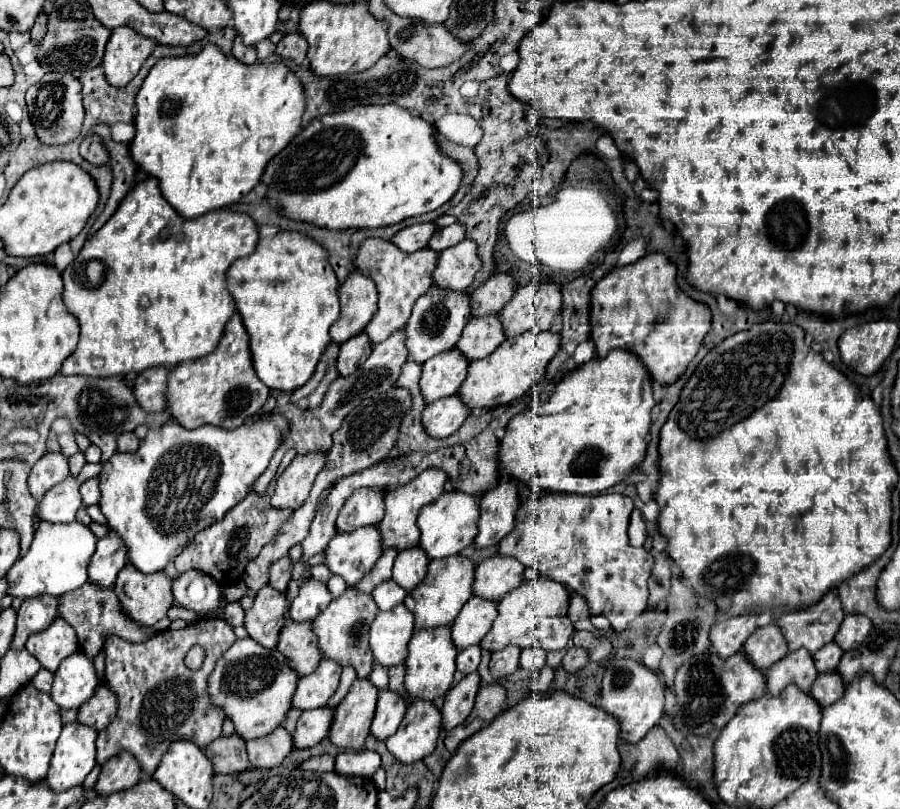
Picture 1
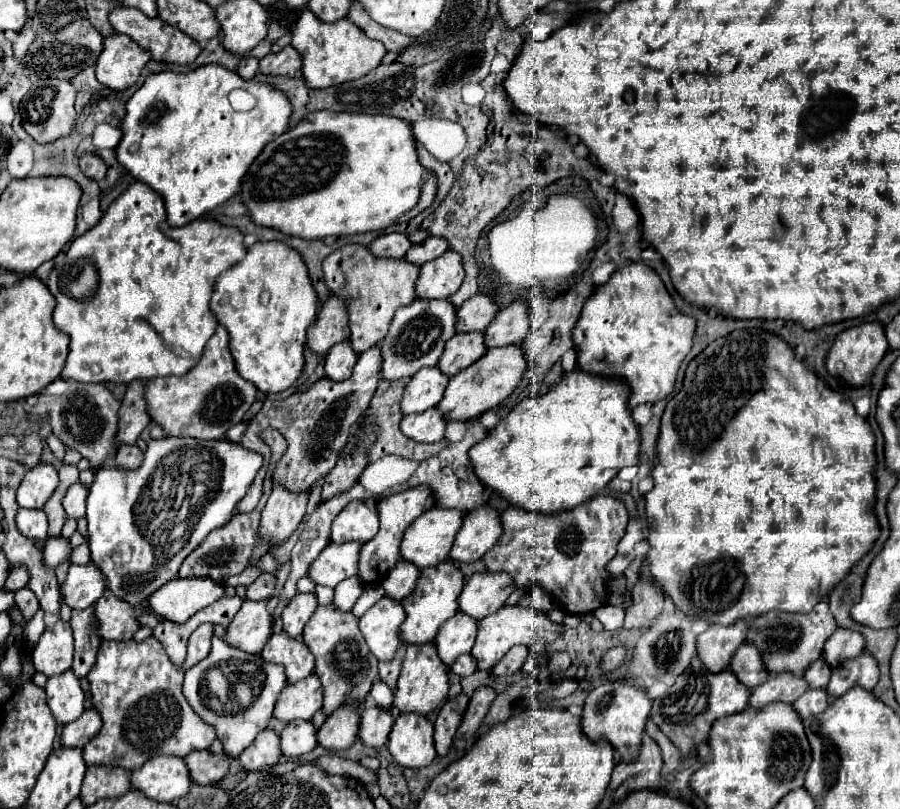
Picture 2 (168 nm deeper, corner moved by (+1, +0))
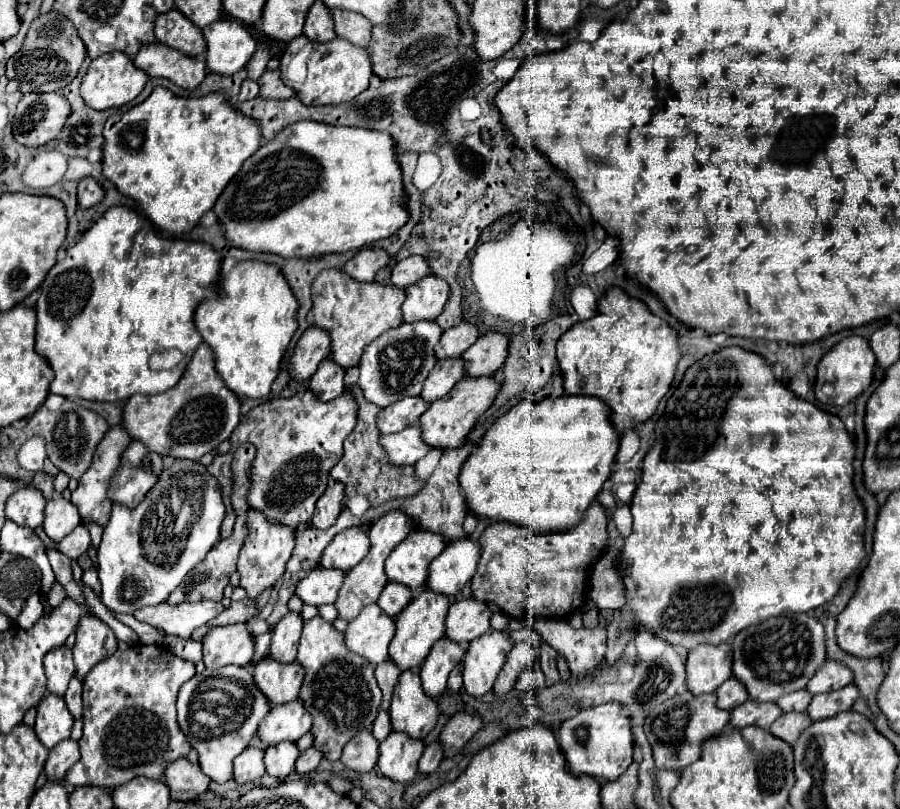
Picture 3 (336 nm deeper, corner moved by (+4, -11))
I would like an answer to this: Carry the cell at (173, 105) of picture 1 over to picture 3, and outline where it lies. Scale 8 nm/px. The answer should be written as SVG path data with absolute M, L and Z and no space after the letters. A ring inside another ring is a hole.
M157 86L151 96L123 114L113 114L103 130L103 174L115 182L117 190L139 202L145 216L171 236L179 236L195 228L205 212L215 206L219 192L227 180L243 166L243 162L261 146L259 120L251 120L235 112L223 96L175 96L171 90Z

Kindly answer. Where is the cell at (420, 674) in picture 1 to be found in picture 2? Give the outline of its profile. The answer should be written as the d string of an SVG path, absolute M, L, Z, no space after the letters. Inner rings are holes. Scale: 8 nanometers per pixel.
M406 645L406 655L402 663L402 671L398 677L398 689L394 693L394 707L400 713L420 713L428 715L438 709L448 695L448 669L434 657L434 645Z

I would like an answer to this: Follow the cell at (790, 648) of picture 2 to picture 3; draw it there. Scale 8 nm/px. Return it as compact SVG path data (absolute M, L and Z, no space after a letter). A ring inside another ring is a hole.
M813 614L777 616L733 638L733 674L759 702L775 702L783 694L805 688L825 658L825 628Z

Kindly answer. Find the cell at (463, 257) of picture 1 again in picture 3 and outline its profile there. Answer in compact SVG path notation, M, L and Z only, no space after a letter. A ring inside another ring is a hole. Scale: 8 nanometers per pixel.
M425 276L417 280L407 290L407 298L401 306L405 322L419 322L419 320L435 320L439 312L443 312L451 290L445 280L439 276Z

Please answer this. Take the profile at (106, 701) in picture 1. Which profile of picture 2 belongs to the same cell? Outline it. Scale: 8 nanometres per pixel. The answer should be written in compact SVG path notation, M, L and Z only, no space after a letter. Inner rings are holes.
M86 709L76 721L64 725L60 743L64 747L84 747L94 733L98 733L98 727L102 727L102 721L98 721L98 713L94 709Z

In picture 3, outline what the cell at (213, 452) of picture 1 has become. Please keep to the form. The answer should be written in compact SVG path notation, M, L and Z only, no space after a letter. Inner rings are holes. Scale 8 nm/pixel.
M177 458L171 468L163 468L159 480L145 500L135 508L123 504L113 504L111 522L105 524L101 544L97 548L97 578L101 582L101 600L115 614L133 614L143 606L155 606L167 600L167 596L177 588L177 584L187 576L187 572L199 564L207 552L219 542L219 528L225 516L225 504L221 486L215 476L209 474L207 466L187 458Z

